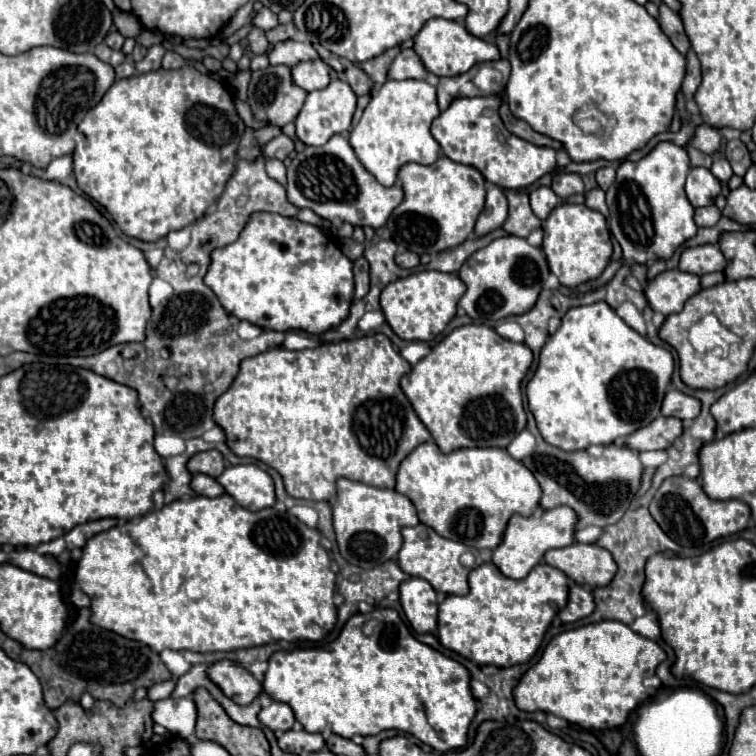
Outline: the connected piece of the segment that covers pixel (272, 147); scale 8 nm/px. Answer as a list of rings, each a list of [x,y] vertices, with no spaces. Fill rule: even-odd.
[[[281,134],[281,136],[273,138],[273,140],[265,146],[265,156],[267,156],[267,158],[285,160],[285,158],[293,152],[293,148],[295,148],[295,142],[293,142],[289,136]]]

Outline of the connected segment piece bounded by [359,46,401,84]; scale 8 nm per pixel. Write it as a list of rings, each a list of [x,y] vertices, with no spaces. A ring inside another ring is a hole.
[[[395,46],[395,48],[391,48],[391,50],[387,50],[387,52],[383,52],[381,56],[373,58],[373,60],[361,62],[361,64],[359,64],[359,68],[361,68],[361,70],[365,70],[365,72],[371,76],[371,80],[373,80],[373,82],[383,84],[383,82],[387,80],[387,70],[389,70],[391,62],[395,60],[395,56],[399,54],[399,50],[401,50],[401,48],[399,48],[399,46]]]

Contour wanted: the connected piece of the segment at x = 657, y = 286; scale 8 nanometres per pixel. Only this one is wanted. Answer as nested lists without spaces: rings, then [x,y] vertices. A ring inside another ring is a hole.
[[[669,270],[649,282],[645,296],[655,312],[663,312],[665,316],[669,316],[683,310],[683,304],[699,290],[701,290],[701,284],[697,274]]]

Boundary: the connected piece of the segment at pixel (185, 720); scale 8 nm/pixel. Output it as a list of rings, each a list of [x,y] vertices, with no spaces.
[[[191,696],[187,698],[165,698],[155,702],[153,720],[165,726],[173,736],[189,738],[195,732],[197,710]]]

